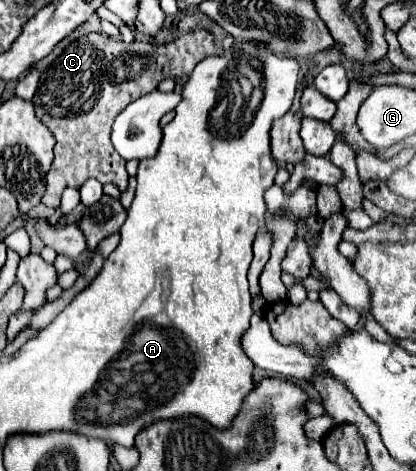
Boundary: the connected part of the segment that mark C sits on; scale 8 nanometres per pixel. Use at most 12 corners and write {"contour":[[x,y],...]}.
{"contour":[[205,28],[167,44],[101,32],[35,64],[55,136],[41,202],[87,178],[125,192],[109,140],[127,104],[223,50]]}

